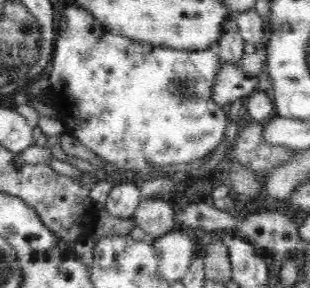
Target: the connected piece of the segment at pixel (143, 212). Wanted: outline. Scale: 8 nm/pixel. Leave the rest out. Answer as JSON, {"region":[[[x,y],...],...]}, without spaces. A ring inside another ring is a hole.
{"region":[[[166,197],[158,199],[143,199],[133,212],[137,228],[155,235],[163,235],[177,230],[174,211]]]}

